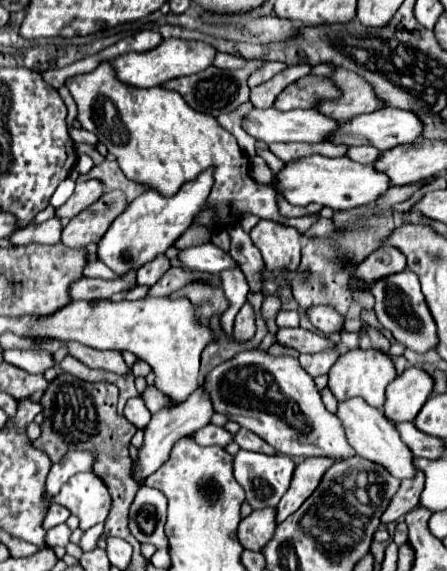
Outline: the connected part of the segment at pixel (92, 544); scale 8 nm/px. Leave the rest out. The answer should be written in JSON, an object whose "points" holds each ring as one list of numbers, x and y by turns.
{"points":[[99,523,94,525,90,531,86,531,82,537,80,537,80,543,78,543,78,547,84,551,84,553,88,553,88,551,92,551,92,549,96,549,96,543,98,543,98,539,100,539,100,535,103,534,104,524]]}

